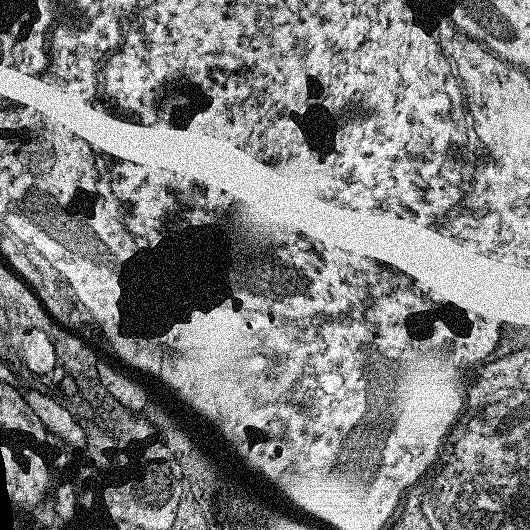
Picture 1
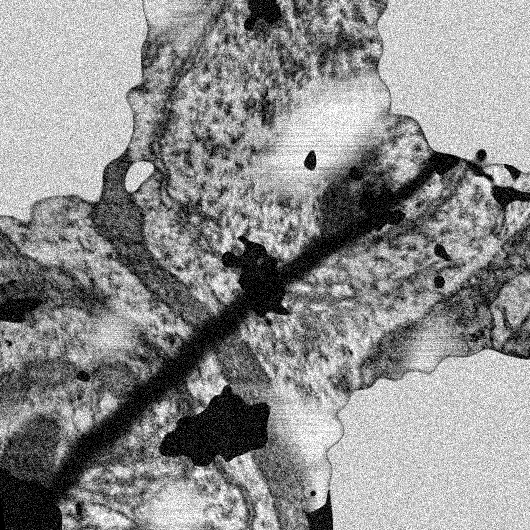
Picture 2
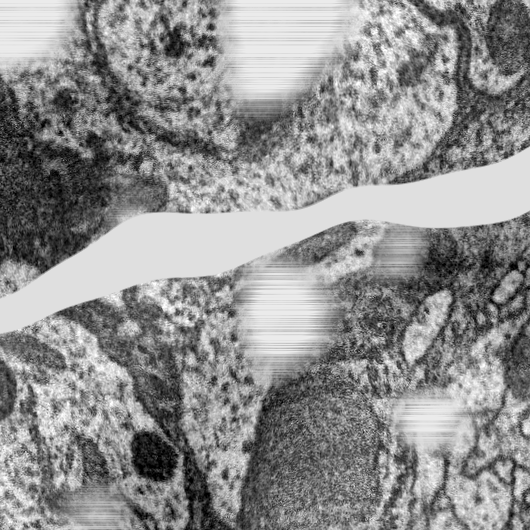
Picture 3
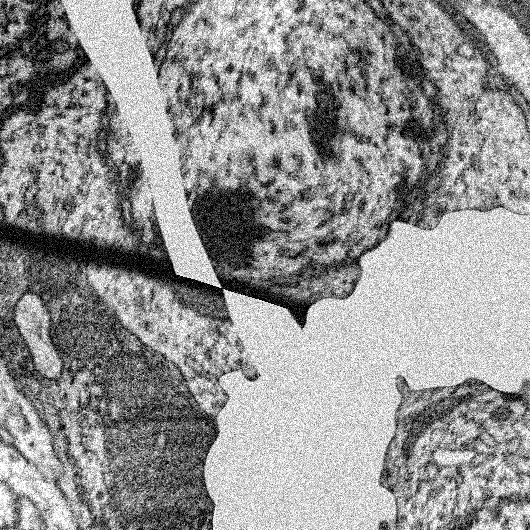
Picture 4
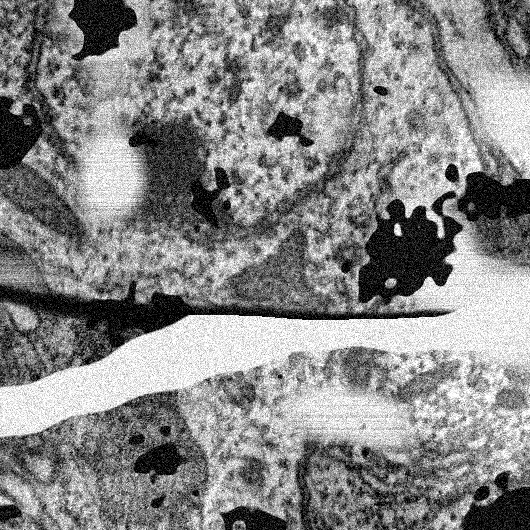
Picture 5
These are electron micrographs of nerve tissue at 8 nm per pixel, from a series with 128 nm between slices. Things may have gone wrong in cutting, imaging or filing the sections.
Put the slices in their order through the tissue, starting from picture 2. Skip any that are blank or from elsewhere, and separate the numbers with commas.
2, 1, 5, 4, 3

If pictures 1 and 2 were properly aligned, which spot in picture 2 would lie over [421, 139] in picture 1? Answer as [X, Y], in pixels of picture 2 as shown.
[216, 144]

